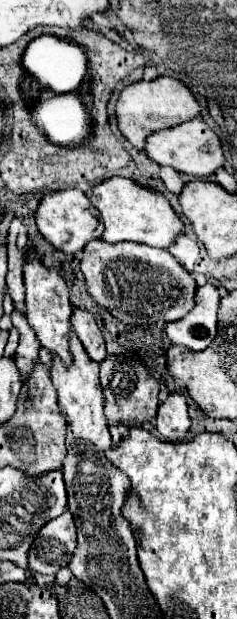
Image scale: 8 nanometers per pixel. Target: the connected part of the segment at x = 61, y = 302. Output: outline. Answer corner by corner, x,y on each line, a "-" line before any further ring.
28,255
26,265
24,265
24,285
26,285
26,317
28,317
30,327
36,333
36,339
40,341
40,345
44,349
58,355
62,359
62,363
66,367
70,367
72,357
70,357
70,349
68,349
68,335
72,331
72,323
70,323
72,305
68,301
66,283
62,281
58,271
46,269
36,259
36,255

